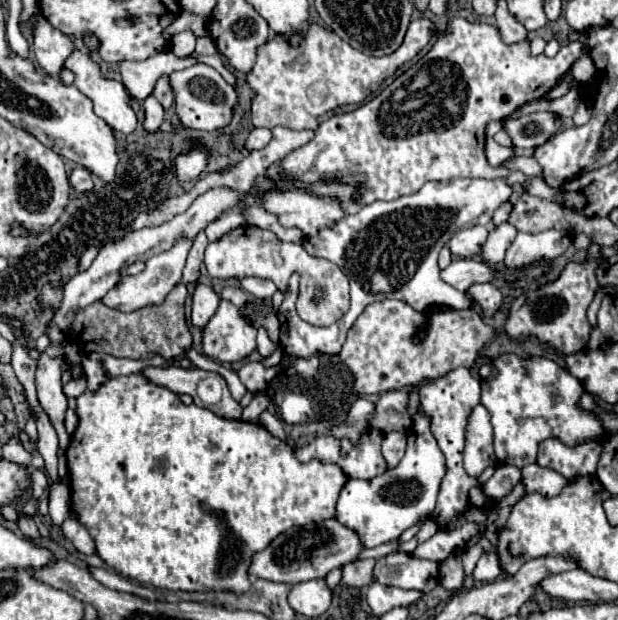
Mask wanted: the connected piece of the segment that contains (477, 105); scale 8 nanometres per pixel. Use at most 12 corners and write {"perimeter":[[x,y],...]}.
{"perimeter":[[451,18],[381,94],[321,122],[287,178],[359,204],[497,178],[485,124],[545,98],[581,42],[531,56]]}

